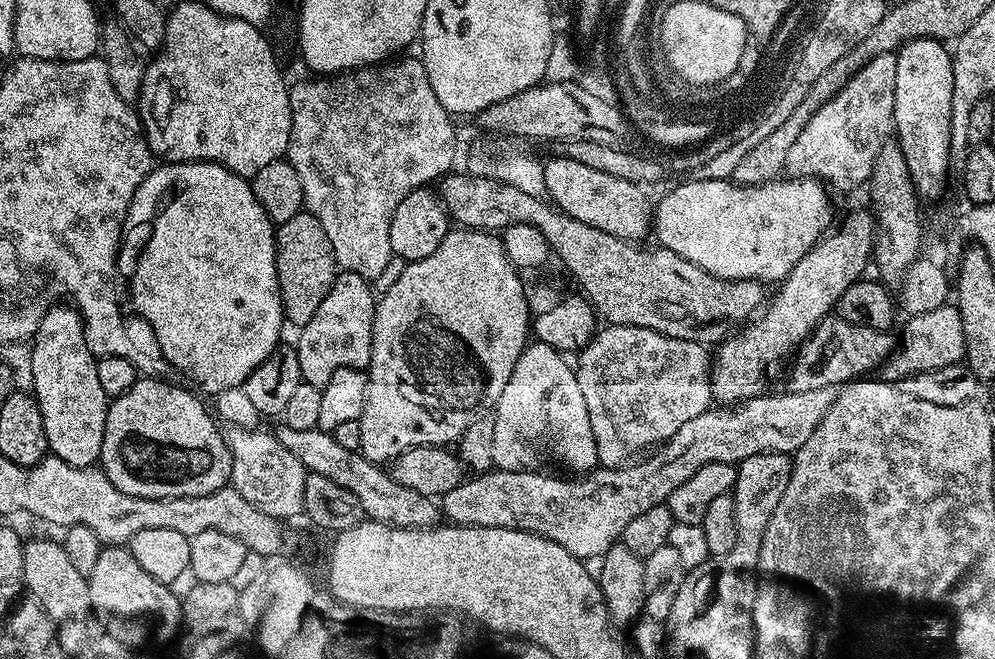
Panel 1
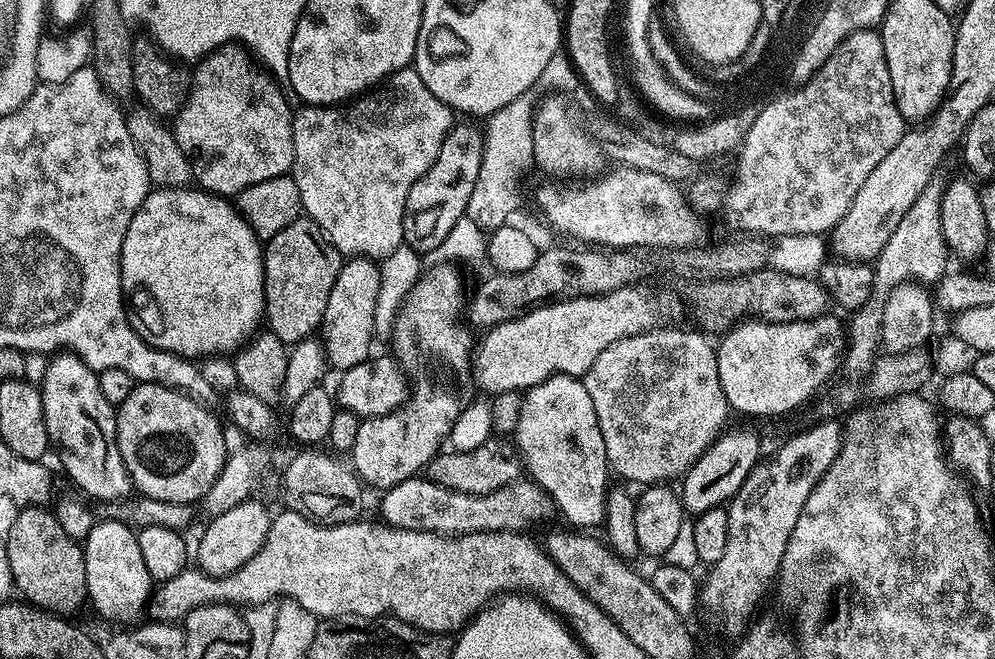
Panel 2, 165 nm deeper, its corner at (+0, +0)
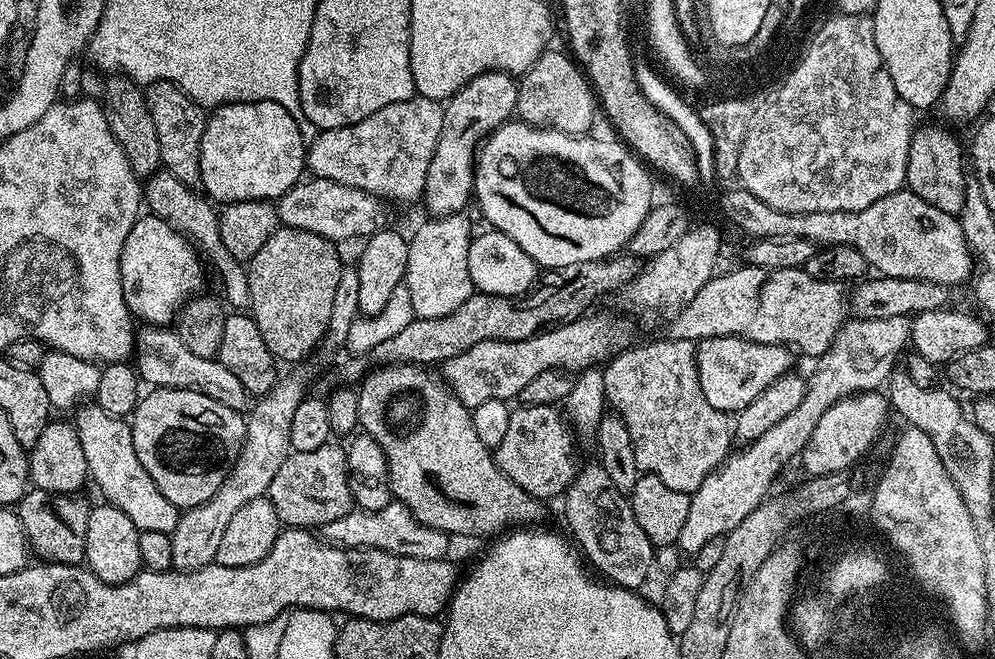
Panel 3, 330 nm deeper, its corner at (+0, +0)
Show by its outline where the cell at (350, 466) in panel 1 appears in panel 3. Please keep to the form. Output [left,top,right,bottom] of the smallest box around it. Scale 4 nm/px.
[134,326,250,413]

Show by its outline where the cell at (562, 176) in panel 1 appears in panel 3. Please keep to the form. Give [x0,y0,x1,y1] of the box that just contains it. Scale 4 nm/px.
[515,51,598,136]

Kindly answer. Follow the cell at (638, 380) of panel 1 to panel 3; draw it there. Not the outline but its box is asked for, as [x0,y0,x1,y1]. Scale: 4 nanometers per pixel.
[603,339,734,494]

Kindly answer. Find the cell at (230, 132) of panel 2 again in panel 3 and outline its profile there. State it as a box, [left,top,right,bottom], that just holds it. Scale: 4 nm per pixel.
[200,100,306,205]

